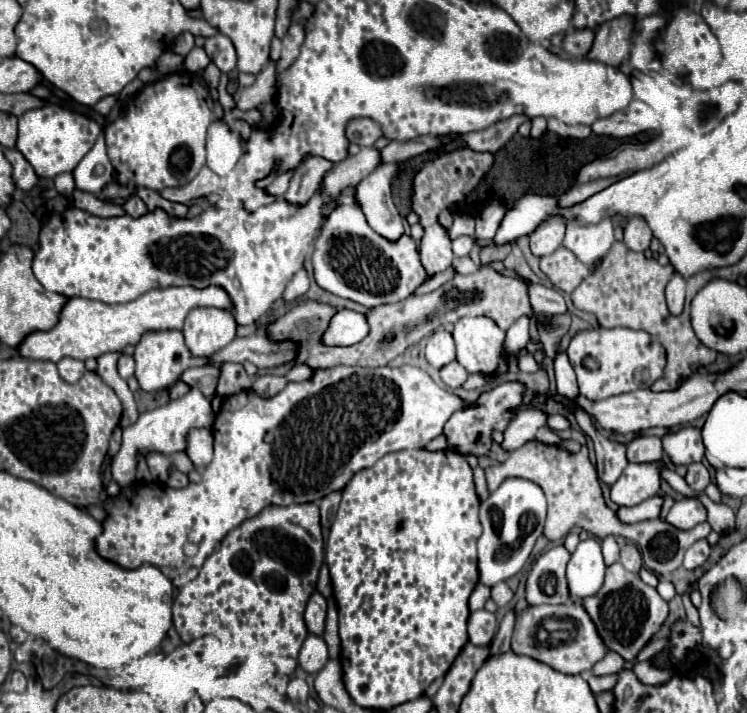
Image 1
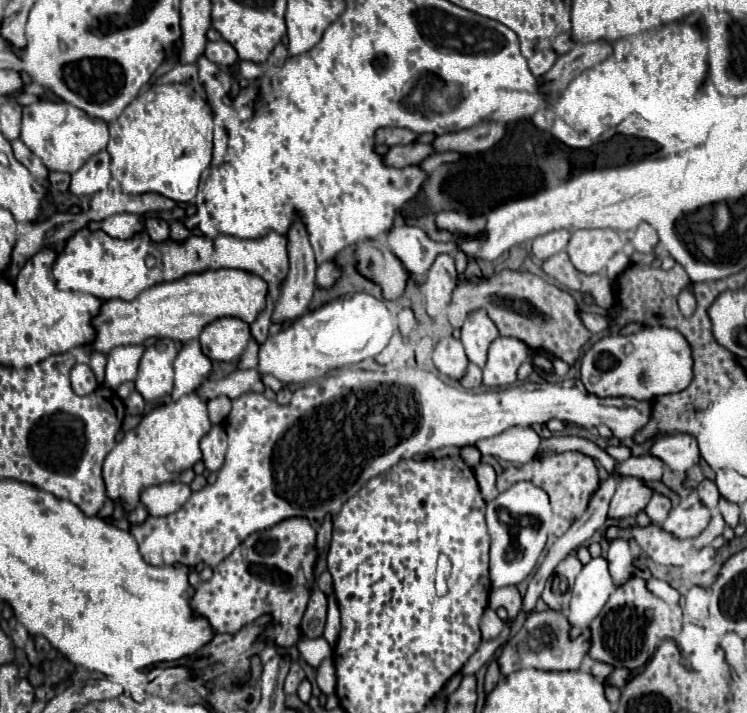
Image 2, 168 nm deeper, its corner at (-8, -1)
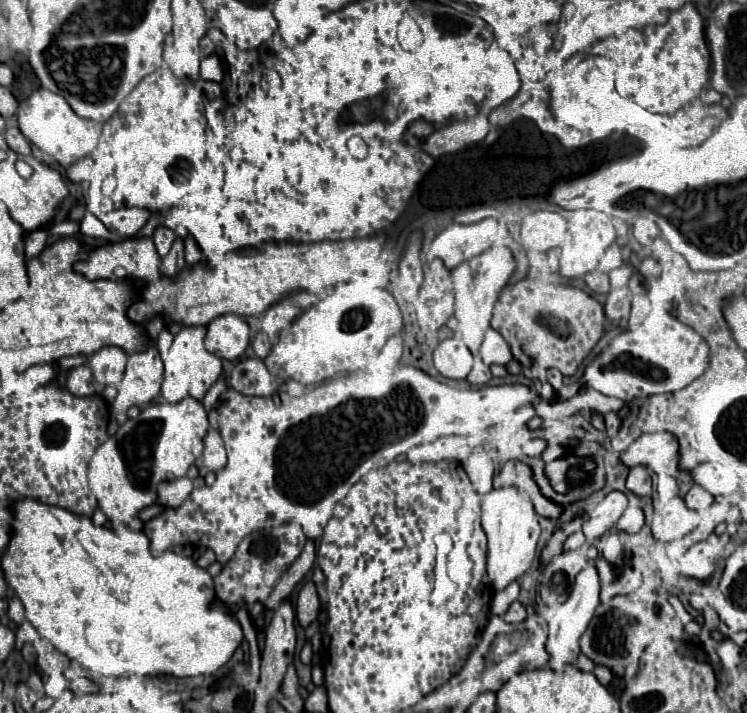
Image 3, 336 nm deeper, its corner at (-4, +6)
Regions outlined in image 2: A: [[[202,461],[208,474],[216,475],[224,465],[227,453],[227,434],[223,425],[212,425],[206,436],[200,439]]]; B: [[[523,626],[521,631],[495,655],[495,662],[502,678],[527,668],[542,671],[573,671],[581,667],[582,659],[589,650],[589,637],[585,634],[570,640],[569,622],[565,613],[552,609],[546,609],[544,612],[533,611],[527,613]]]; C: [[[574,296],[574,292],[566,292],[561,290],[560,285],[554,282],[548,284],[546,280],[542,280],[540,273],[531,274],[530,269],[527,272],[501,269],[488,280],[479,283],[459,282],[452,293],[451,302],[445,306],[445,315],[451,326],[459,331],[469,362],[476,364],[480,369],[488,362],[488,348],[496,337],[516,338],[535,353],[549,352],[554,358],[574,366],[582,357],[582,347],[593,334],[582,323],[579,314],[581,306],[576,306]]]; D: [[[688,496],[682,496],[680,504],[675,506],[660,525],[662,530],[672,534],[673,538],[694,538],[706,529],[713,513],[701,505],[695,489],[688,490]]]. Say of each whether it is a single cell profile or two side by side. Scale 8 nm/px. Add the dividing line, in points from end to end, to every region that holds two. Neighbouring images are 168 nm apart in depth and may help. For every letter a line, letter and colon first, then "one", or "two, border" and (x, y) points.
A: one
B: one
C: two, border (459, 330), (465, 316), (470, 311), (481, 308), (493, 321), (499, 336)
D: one

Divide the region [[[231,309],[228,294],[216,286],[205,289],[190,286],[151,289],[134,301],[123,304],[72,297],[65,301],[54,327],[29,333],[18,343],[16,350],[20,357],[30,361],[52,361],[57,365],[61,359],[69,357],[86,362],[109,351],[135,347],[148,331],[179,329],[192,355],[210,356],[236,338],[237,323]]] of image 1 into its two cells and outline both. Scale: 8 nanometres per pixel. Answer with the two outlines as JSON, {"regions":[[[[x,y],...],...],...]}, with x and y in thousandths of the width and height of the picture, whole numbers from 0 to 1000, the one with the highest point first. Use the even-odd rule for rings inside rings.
{"regions":[[[[254,401],[202,405],[179,422],[165,426],[137,425],[112,417],[90,418],[72,459],[39,467],[24,481],[21,491],[27,501],[40,506],[70,506],[76,512],[82,504],[92,501],[115,508],[146,492],[162,492],[170,485],[181,487],[198,464],[244,463],[248,445],[261,431],[309,435],[311,425],[300,405],[289,401],[274,405]]],[[[261,431],[248,445],[244,468],[261,501],[281,499],[316,474],[317,453],[309,435]]]]}

